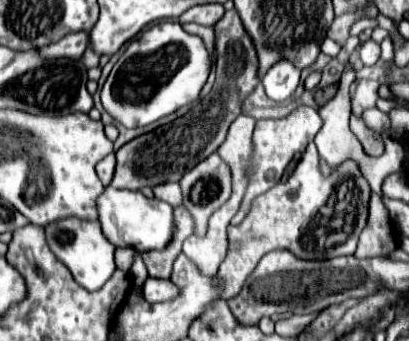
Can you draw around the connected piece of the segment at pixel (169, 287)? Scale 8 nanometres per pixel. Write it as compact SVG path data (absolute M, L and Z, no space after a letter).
M148 277L144 283L144 299L148 303L160 303L160 301L172 301L180 295L180 289L172 281L154 279Z

